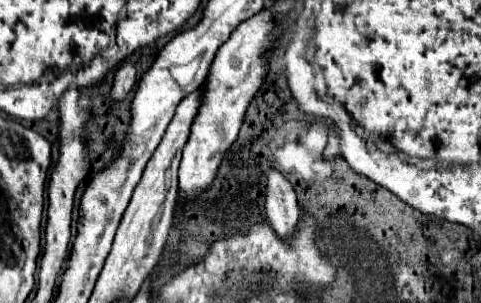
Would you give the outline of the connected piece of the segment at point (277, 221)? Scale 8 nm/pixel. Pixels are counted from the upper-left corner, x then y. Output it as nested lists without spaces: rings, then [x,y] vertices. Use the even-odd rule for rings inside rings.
[[[271,169],[267,173],[267,193],[265,193],[265,209],[271,227],[275,229],[279,239],[291,239],[295,235],[301,209],[297,205],[297,197],[293,185],[277,171]]]

